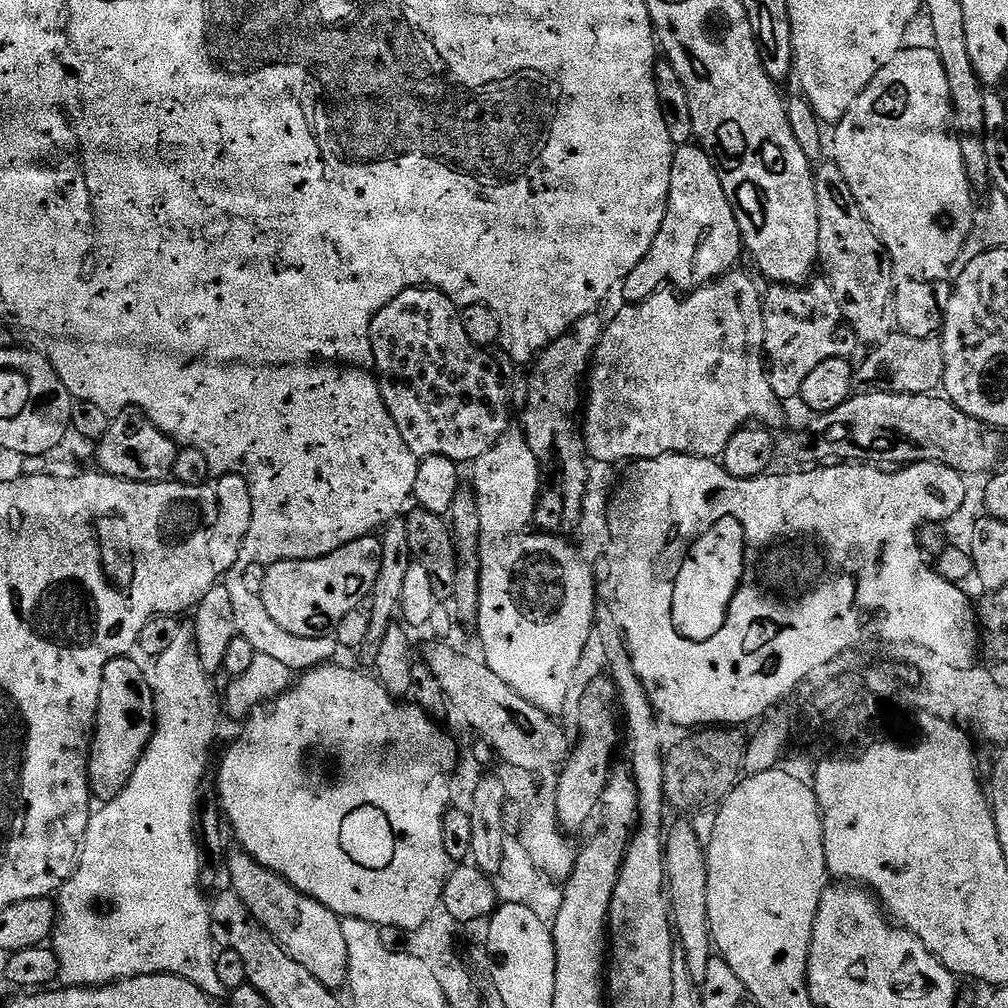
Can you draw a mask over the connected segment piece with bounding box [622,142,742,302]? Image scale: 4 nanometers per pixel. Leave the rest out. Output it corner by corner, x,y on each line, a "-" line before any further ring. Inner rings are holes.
692,142
679,145
672,163
668,209
662,222
662,230
658,230
658,238
654,238
654,246
650,246
646,258
642,258
642,262
638,262
638,266
634,266
632,273
624,279
623,299
628,302
645,300
650,294
661,291
667,285
664,284
667,280
673,284
669,284
673,289
681,293
693,292
695,288
701,288
711,280
717,280
725,272
733,271
739,265
736,263
740,260
740,252
742,256
738,222
734,218
732,203
726,198
726,190
722,190
720,171
716,168
711,155

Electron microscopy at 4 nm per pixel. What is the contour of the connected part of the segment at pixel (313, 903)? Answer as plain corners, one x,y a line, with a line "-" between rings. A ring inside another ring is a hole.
236,850
227,857
226,876
232,879
231,891
242,898
246,910
278,941
294,962
306,966
322,986
340,990
348,983
348,947
342,938
341,917
322,902
298,891
294,885
266,870
253,856

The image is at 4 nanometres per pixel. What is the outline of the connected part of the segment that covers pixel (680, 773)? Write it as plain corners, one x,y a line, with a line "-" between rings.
710,726
689,733
667,749
664,759
665,803
680,812
713,809
739,784
743,773
747,735
734,726

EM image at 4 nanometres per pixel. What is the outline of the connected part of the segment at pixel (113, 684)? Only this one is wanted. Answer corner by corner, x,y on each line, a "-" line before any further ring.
121,658
118,660
112,660
106,666
106,670
102,674
102,694
98,698
98,710
96,711
96,726
92,733
92,747
88,754
88,787
92,789
93,797
100,802
107,802
118,798
118,794
122,794
122,790
126,790
126,786
130,782
130,778
141,767
140,759
144,756
144,751
148,748
148,743
152,740
152,731
156,728
156,715
158,715
158,709
156,707
156,698
152,691
152,686
149,677
144,677
144,672
135,664
134,661
128,660
129,658

